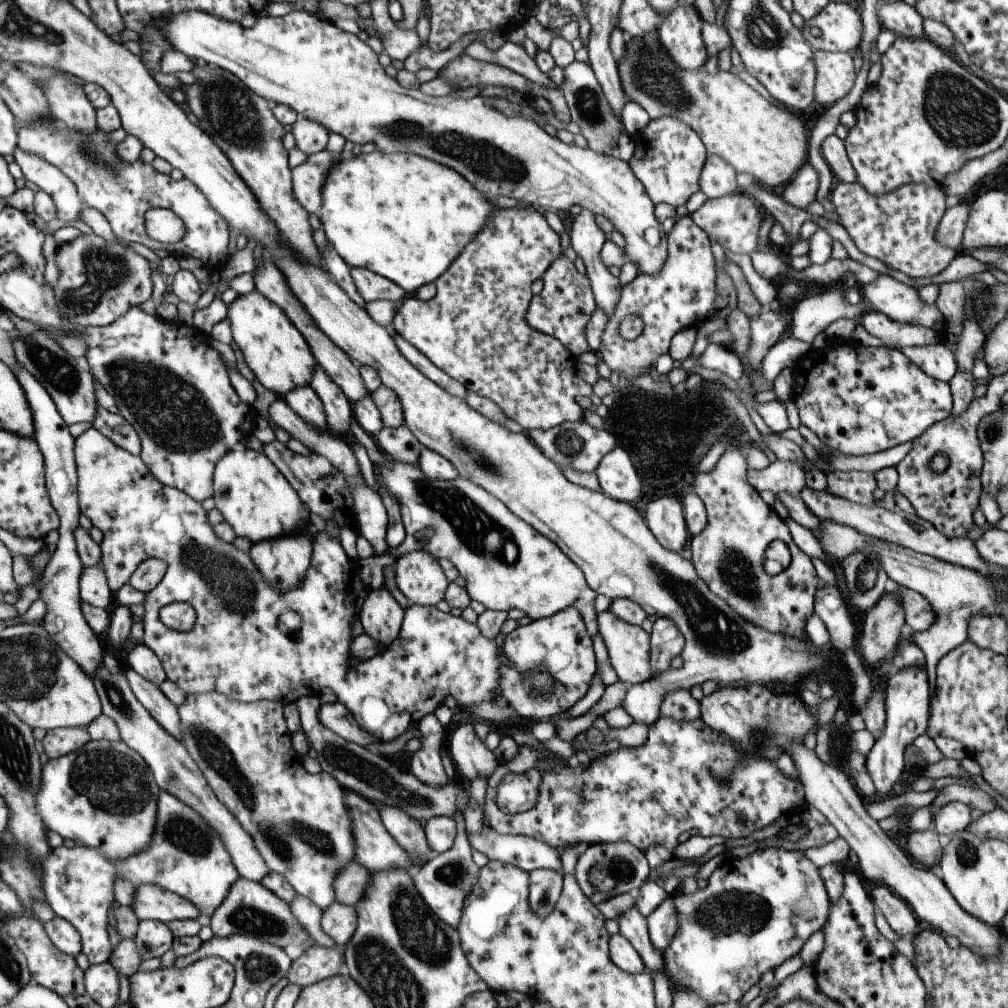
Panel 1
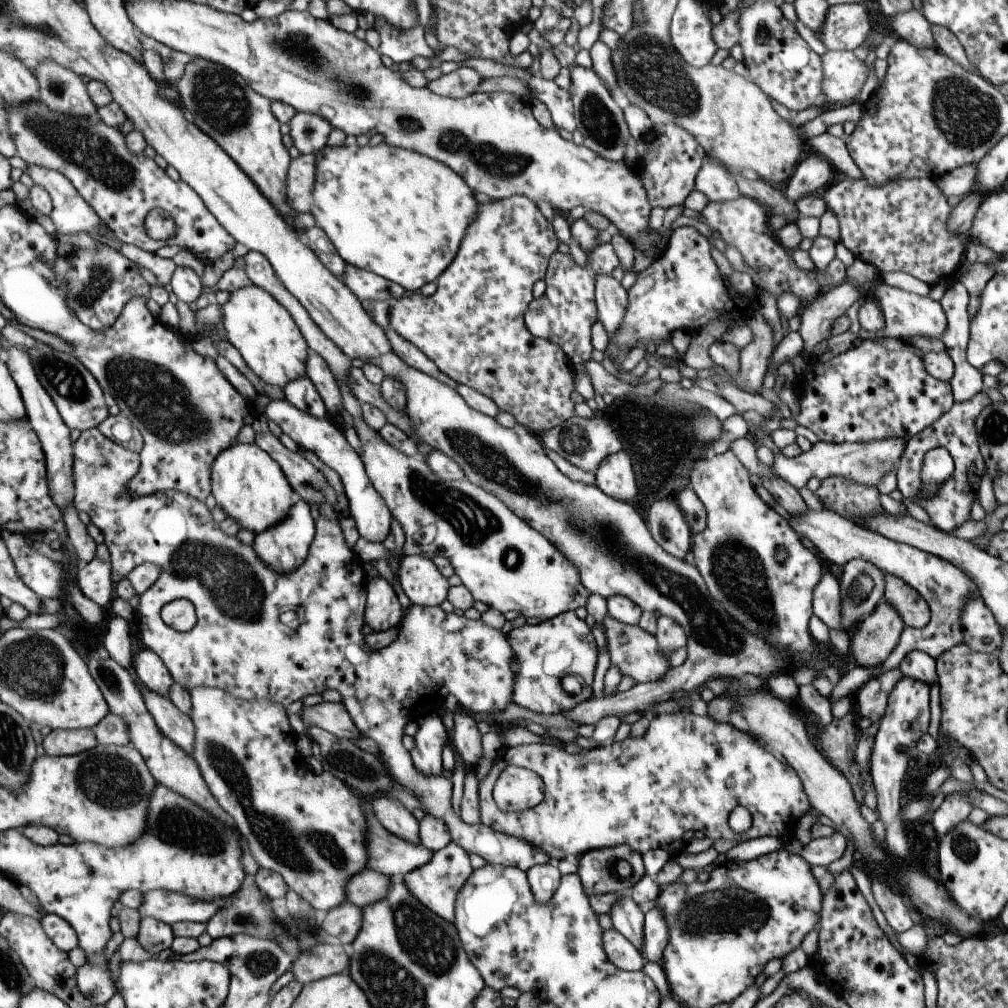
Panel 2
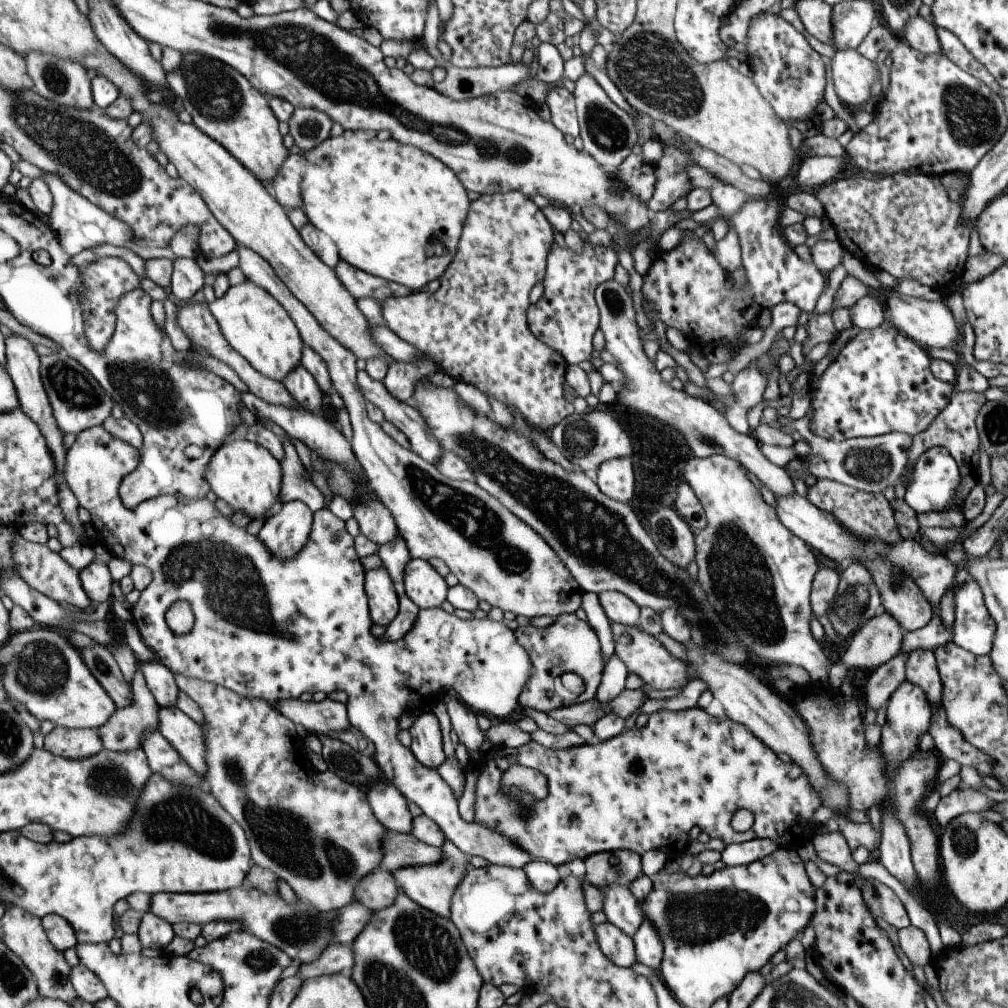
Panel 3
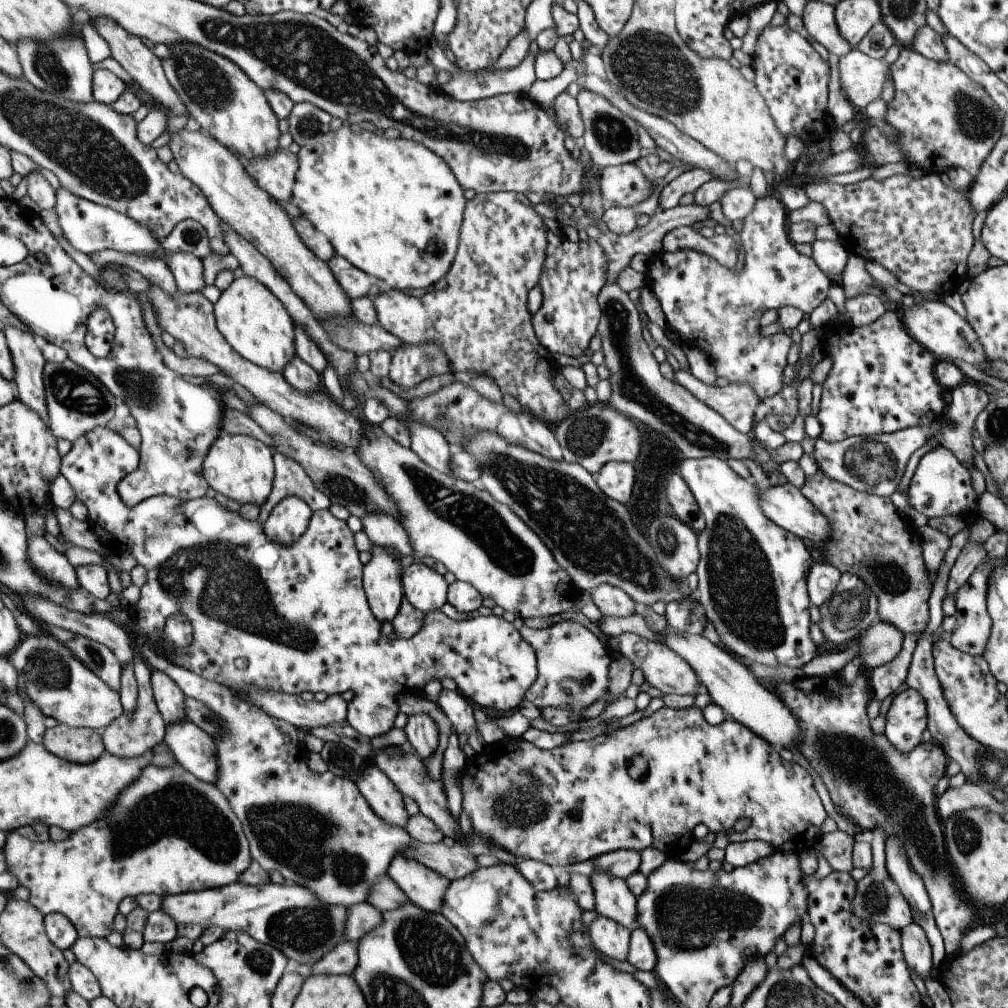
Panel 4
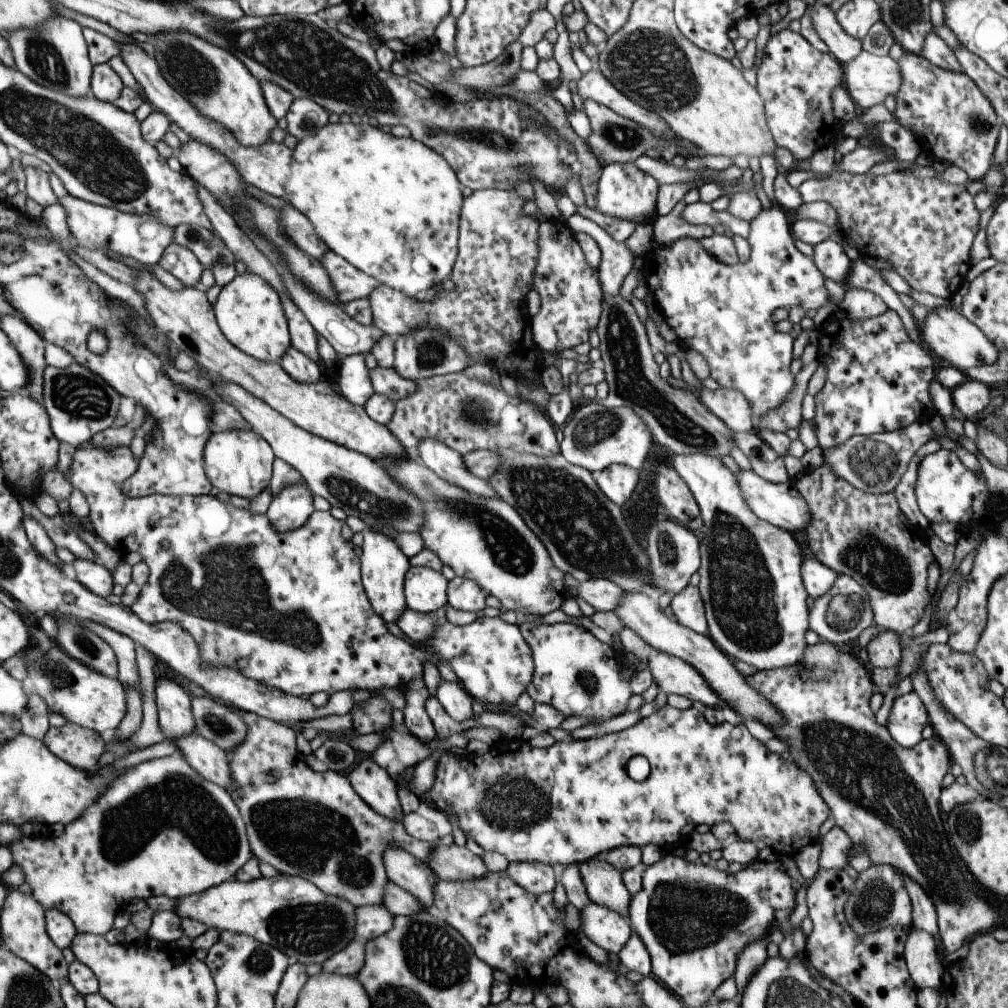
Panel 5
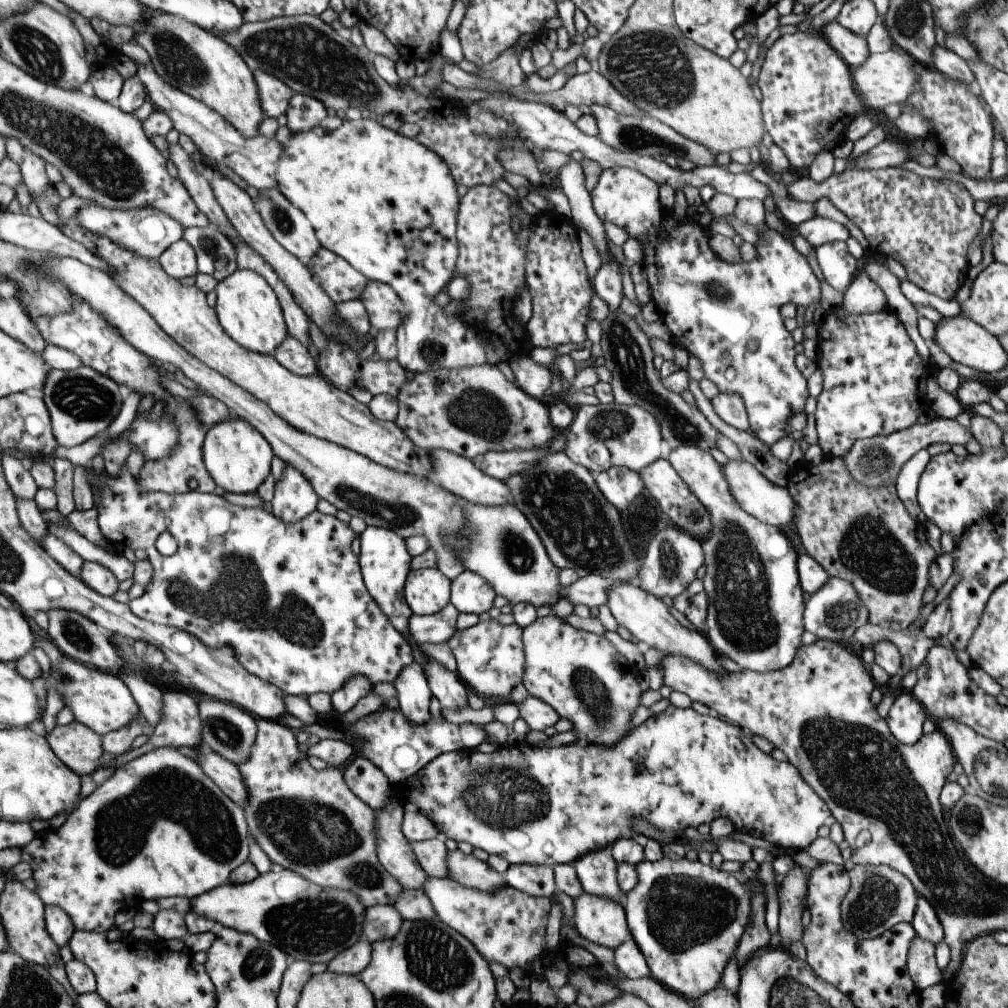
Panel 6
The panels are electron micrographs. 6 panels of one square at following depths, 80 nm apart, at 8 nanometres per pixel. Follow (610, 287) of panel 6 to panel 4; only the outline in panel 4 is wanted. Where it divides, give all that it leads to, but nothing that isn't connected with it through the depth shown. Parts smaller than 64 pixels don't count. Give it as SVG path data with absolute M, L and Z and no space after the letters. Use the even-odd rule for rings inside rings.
M693 203L688 206L677 205L669 210L657 210L653 216L649 217L649 222L645 226L633 228L629 234L617 235L609 232L607 229L601 232L594 224L582 227L582 229L585 230L589 240L595 242L597 246L601 246L601 250L603 250L603 256L605 256L604 284L615 284L617 276L629 265L631 258L635 254L641 253L656 260L662 254L660 242L667 232L679 227L690 227L691 224L699 221L705 221L708 219L707 214L707 207L697 206L697 204Z

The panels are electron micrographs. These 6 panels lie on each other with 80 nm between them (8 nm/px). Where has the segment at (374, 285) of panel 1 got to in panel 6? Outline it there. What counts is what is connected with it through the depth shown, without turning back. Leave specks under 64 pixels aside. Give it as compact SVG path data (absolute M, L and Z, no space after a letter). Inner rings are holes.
M322 247L305 261L305 266L317 286L333 303L358 299L368 282L365 276L354 270L343 258Z

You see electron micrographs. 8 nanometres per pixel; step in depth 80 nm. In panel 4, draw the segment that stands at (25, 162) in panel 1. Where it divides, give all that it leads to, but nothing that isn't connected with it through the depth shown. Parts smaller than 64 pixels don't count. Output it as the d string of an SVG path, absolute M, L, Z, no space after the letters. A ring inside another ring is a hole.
M61 186L54 192L53 210L57 214L57 224L61 228L63 238L73 250L88 256L91 253L112 249L116 252L143 256L143 258L156 258L153 254L160 246L160 241L153 236L153 230L149 230L145 224L135 222L123 214L118 214L115 210L79 198Z

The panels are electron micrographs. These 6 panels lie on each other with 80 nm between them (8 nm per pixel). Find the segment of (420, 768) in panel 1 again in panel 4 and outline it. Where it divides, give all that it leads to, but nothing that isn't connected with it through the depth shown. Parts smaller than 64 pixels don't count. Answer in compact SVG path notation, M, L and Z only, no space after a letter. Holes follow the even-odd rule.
M425 714L407 716L407 723L403 727L412 752L421 761L429 758L437 748L438 731L436 723Z

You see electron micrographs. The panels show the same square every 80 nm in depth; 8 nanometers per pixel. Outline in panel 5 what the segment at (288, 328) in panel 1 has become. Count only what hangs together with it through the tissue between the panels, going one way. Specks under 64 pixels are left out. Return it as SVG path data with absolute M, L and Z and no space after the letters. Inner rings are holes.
M246 271L237 274L228 284L221 286L212 308L221 334L243 354L261 362L279 363L279 358L289 348L287 324L278 294L261 276Z

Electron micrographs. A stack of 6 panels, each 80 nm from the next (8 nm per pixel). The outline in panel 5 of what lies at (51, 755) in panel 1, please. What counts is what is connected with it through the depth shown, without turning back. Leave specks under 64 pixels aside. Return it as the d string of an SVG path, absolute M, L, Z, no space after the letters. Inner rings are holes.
M65 723L60 728L49 727L42 742L56 758L87 772L104 753L105 736L77 724Z

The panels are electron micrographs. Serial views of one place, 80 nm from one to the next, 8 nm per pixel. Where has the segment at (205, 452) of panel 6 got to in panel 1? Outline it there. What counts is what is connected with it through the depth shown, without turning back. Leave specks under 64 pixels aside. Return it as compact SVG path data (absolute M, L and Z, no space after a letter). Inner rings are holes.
M244 447L243 450L229 449L216 462L212 472L212 498L214 507L231 526L234 536L247 538L253 545L304 529L311 530L313 540L320 526L273 463L264 454Z

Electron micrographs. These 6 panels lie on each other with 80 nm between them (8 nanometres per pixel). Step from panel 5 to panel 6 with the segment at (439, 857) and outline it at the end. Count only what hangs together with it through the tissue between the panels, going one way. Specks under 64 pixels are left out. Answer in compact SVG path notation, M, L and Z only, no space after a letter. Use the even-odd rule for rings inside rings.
M458 849L446 854L447 876L461 886L483 892L483 894L493 894L507 886L503 873L498 874L489 868L486 862L477 860L473 854L463 854Z

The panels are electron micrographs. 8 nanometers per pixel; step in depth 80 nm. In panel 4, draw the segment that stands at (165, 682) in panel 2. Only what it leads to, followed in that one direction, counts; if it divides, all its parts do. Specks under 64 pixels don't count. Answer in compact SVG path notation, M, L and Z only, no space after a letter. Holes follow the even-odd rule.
M151 669L151 691L164 726L173 726L187 719L185 710L183 710L185 696L167 674Z

